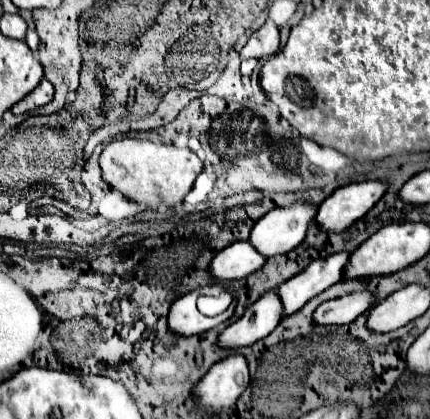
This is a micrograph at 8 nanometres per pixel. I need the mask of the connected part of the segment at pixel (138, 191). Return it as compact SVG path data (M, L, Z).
M119 139L111 141L101 157L101 171L103 171L103 181L119 191L123 197L143 203L149 209L159 209L161 205L173 207L185 199L185 195L191 191L195 177L203 171L201 159L189 151L189 149L179 149L173 145L157 145L147 139Z

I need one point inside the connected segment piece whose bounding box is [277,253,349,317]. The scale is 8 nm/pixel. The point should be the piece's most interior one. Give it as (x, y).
(321, 274)

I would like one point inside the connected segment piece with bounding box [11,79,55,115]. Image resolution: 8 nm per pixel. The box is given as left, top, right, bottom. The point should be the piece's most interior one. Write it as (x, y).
(43, 93)

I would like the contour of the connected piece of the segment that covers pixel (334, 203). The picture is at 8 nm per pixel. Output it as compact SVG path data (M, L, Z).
M381 181L343 185L321 203L315 221L323 231L345 231L381 199L385 189L387 185Z

